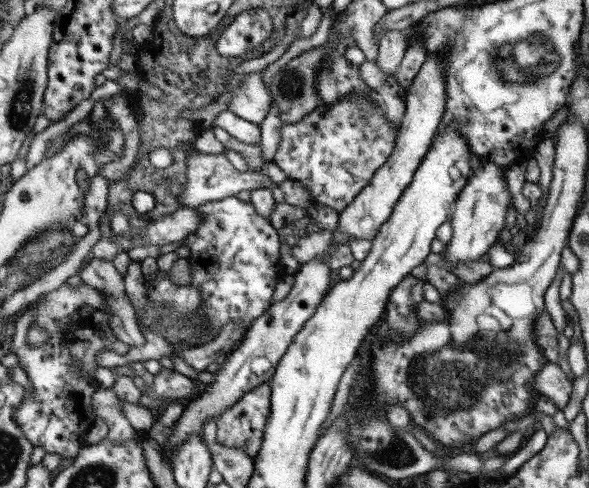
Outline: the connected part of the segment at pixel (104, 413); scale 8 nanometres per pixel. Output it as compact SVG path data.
M114 387L101 388L95 394L96 414L110 427L108 437L113 442L127 442L137 437L138 431L131 425L131 419L125 413L126 399L119 396Z

